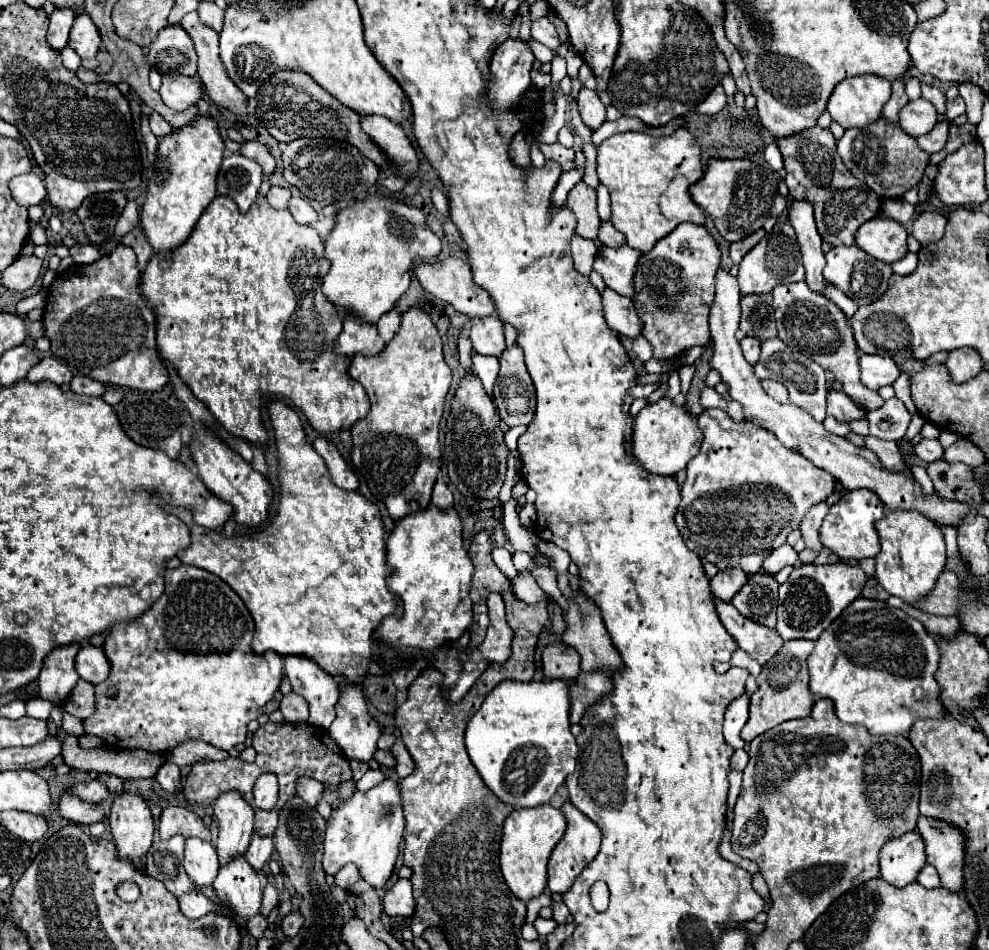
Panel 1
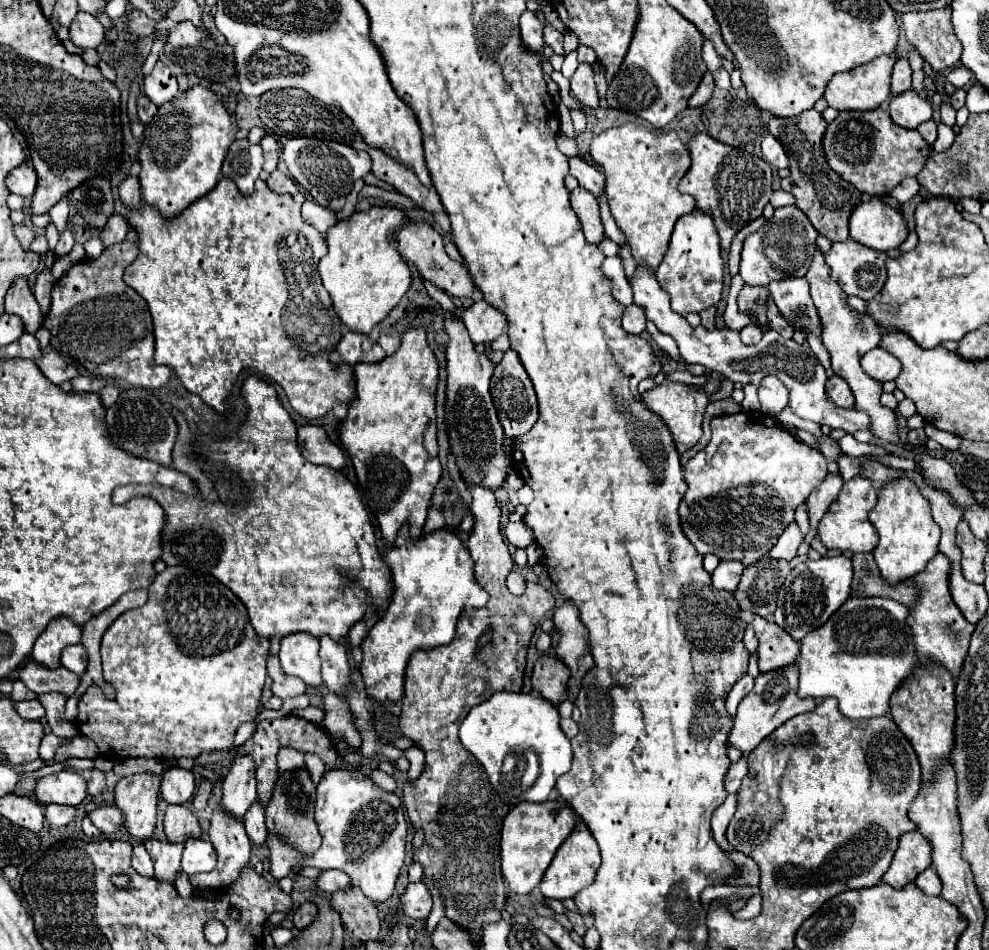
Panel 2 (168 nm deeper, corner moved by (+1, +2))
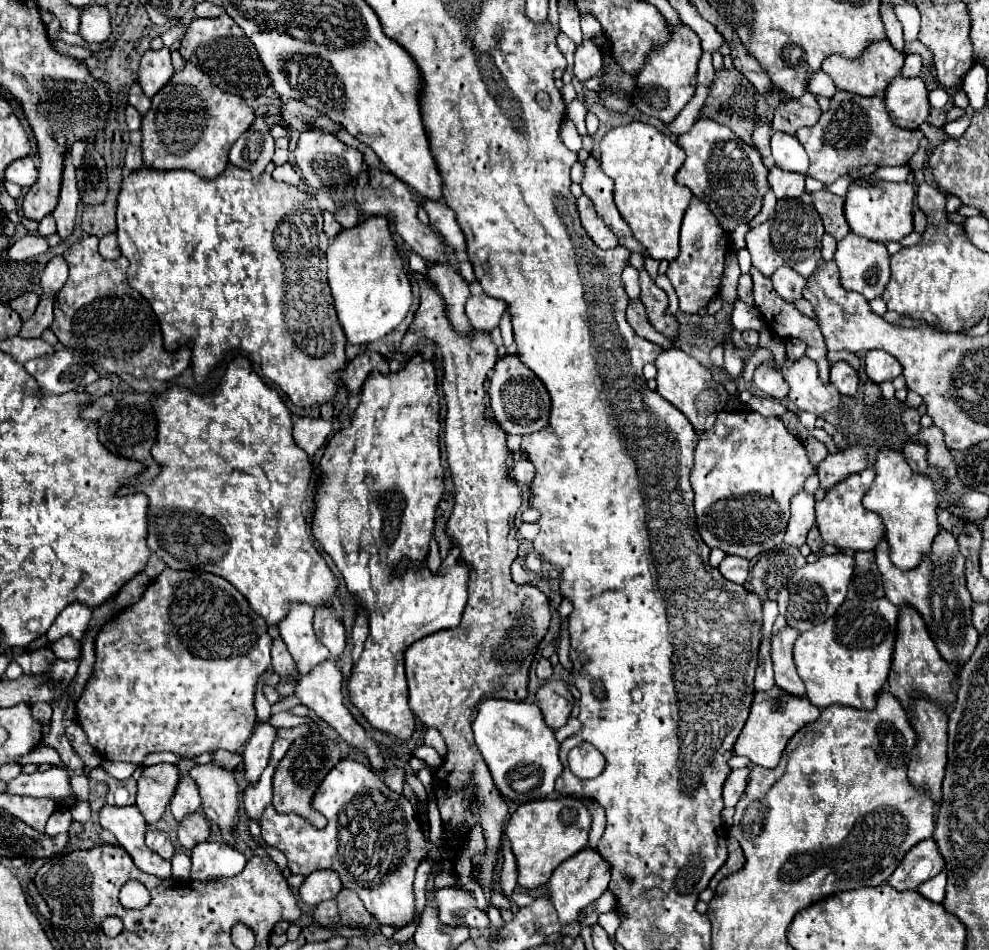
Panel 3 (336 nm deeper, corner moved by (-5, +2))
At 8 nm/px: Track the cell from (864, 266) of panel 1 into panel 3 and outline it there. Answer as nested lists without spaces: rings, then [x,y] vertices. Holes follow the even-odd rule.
[[[849,232],[843,240],[837,242],[835,262],[839,266],[841,284],[845,290],[853,290],[863,294],[867,300],[873,300],[883,294],[885,284],[889,282],[889,252],[885,244],[857,236],[855,232]]]

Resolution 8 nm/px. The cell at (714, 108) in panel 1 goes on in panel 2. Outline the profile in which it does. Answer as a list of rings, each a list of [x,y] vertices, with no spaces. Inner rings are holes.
[[[707,72],[707,74],[703,76],[703,80],[701,80],[701,84],[699,84],[699,88],[697,88],[697,92],[691,96],[689,106],[691,106],[691,108],[699,108],[699,106],[707,104],[707,102],[711,100],[711,96],[713,96],[713,88],[715,88],[713,76]]]

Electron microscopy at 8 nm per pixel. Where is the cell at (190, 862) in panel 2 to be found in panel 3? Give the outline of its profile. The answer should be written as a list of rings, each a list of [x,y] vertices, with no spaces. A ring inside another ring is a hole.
[[[201,842],[193,848],[191,862],[191,880],[217,880],[237,876],[245,868],[247,858],[229,844]]]

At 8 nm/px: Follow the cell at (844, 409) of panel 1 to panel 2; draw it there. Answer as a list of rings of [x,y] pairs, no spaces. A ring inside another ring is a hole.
[[[831,376],[831,378],[827,380],[825,390],[827,390],[827,396],[833,400],[835,406],[845,408],[845,410],[855,408],[855,398],[853,398],[853,394],[851,394],[851,388],[847,386],[847,382],[843,382],[843,378]]]

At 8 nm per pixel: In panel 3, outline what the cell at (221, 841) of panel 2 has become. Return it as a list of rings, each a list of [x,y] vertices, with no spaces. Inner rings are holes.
[[[217,762],[193,766],[189,776],[199,788],[203,814],[221,828],[227,844],[233,844],[233,830],[239,822],[239,788],[233,772]]]

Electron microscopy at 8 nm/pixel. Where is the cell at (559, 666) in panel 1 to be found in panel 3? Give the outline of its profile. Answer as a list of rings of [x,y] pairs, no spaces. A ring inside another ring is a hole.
[[[547,680],[537,690],[537,702],[543,712],[543,718],[551,730],[559,730],[567,724],[571,708],[573,708],[573,696],[567,688],[567,684],[559,680]]]

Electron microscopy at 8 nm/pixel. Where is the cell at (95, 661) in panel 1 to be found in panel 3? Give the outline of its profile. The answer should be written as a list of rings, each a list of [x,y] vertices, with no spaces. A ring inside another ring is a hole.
[[[69,636],[55,640],[53,644],[49,644],[49,648],[57,658],[63,658],[63,660],[73,660],[73,658],[81,656],[81,642],[75,638],[69,638]]]

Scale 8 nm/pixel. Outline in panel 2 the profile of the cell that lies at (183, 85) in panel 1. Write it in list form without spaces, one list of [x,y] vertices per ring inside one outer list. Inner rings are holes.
[[[157,62],[153,72],[149,76],[145,76],[143,90],[145,90],[147,98],[153,104],[157,104],[157,106],[169,104],[169,102],[173,102],[179,96],[177,76],[163,62]]]

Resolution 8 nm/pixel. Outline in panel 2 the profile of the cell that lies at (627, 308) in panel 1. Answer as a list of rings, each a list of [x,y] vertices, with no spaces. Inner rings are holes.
[[[635,304],[627,306],[627,308],[623,310],[621,326],[623,326],[623,330],[629,332],[629,334],[641,334],[641,332],[645,330],[645,312],[643,312],[639,306],[635,306]]]

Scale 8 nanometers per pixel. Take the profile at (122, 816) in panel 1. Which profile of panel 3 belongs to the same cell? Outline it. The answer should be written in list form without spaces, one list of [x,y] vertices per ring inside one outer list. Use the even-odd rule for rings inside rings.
[[[155,764],[143,768],[141,778],[137,780],[139,792],[137,792],[137,808],[145,816],[147,824],[155,824],[161,820],[171,796],[175,794],[175,788],[179,784],[179,768],[177,764]]]

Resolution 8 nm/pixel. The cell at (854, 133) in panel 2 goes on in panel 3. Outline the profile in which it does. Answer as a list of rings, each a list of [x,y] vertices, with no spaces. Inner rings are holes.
[[[837,90],[831,98],[831,106],[821,114],[819,122],[809,128],[797,130],[797,140],[803,144],[809,156],[809,176],[821,184],[833,184],[839,176],[847,174],[851,168],[865,164],[875,166],[901,166],[917,152],[921,130],[897,128],[889,114],[885,112],[885,102],[881,96],[859,96],[845,90]]]

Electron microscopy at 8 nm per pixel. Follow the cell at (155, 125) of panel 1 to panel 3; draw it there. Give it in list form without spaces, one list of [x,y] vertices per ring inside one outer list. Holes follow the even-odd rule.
[[[133,82],[133,86],[131,86],[127,102],[129,102],[133,108],[137,108],[141,114],[145,114],[145,112],[147,112],[147,108],[151,106],[151,100],[141,92],[141,86],[139,86],[137,82]]]

